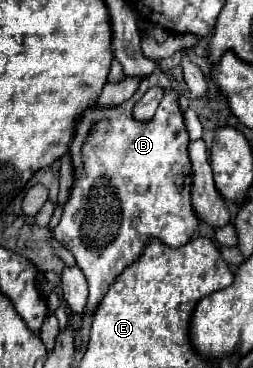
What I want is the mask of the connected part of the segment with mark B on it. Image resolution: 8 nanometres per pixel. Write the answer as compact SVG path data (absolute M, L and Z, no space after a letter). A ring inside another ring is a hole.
M155 70L151 76L141 78L137 92L129 98L129 110L127 110L123 104L111 106L111 108L91 106L91 108L87 108L87 110L83 112L83 116L79 116L79 120L75 122L75 134L73 134L73 140L71 140L71 144L69 144L69 156L71 156L71 162L73 162L75 180L73 180L73 186L71 186L71 190L69 190L69 198L67 198L67 202L65 202L65 206L63 206L61 222L55 226L53 234L55 234L57 242L61 242L63 246L67 246L67 248L71 250L71 254L75 256L77 266L83 270L83 274L85 274L85 278L87 278L87 284L89 284L89 298L87 298L87 306L85 306L85 310L83 310L83 314L81 314L83 320L89 318L89 316L93 314L93 310L97 310L99 302L101 302L103 296L105 296L105 290L113 284L113 280L115 280L135 258L139 258L139 254L143 252L143 244L145 244L149 238L159 238L159 240L165 242L167 246L183 246L183 244L187 244L187 242L191 240L193 232L197 230L199 218L197 218L197 214L195 214L195 210L193 210L193 206L191 206L193 170L191 170L191 162L189 162L189 156L187 156L187 146L189 146L189 134L187 134L187 130L185 130L183 114L181 114L181 110L179 110L179 106L177 106L177 94L175 94L175 90L171 90L171 82L169 82L167 74L161 72L161 70ZM153 86L165 88L165 96L163 96L163 100L161 100L161 104L159 104L155 116L153 116L151 120L141 122L141 120L133 118L133 106L135 106L135 104L141 100L141 96L143 96L149 88L153 88Z

